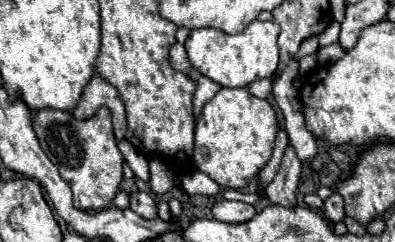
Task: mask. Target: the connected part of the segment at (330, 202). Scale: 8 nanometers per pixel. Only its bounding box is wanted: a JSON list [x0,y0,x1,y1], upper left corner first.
[324,193,344,223]

